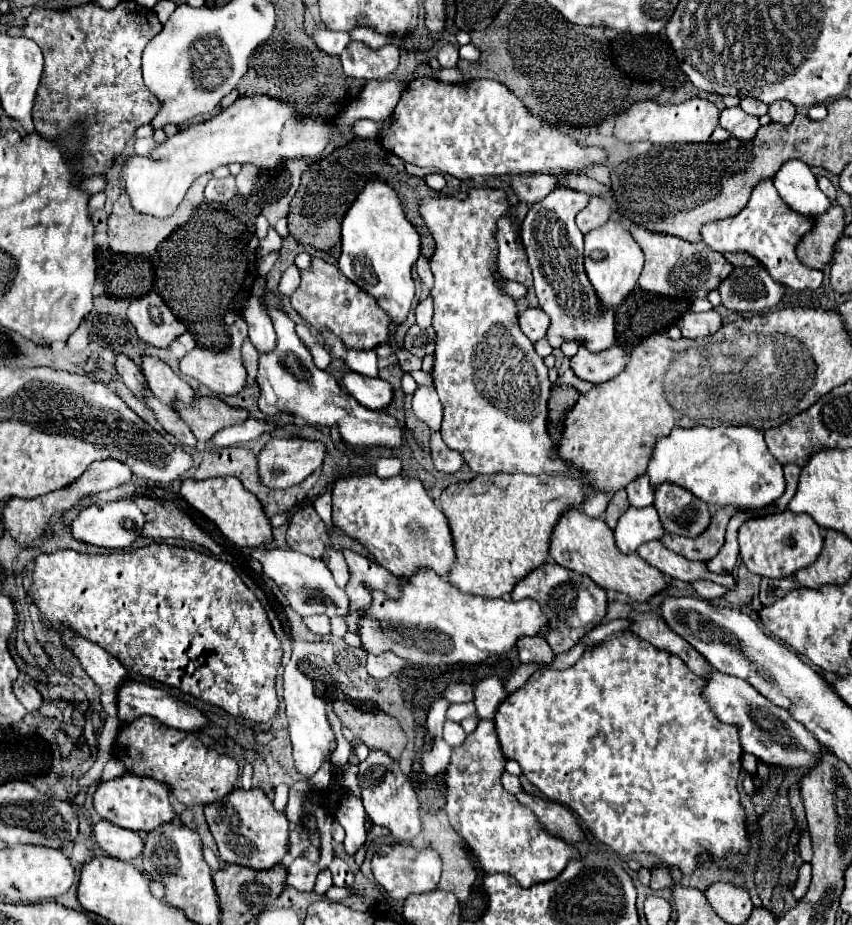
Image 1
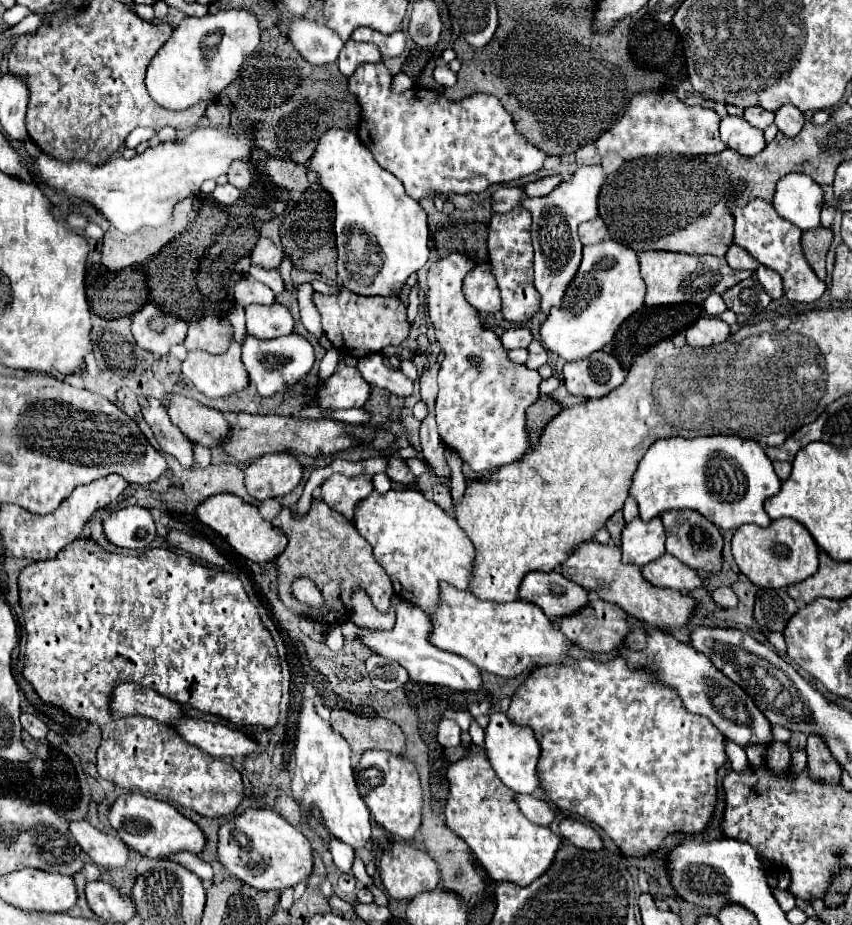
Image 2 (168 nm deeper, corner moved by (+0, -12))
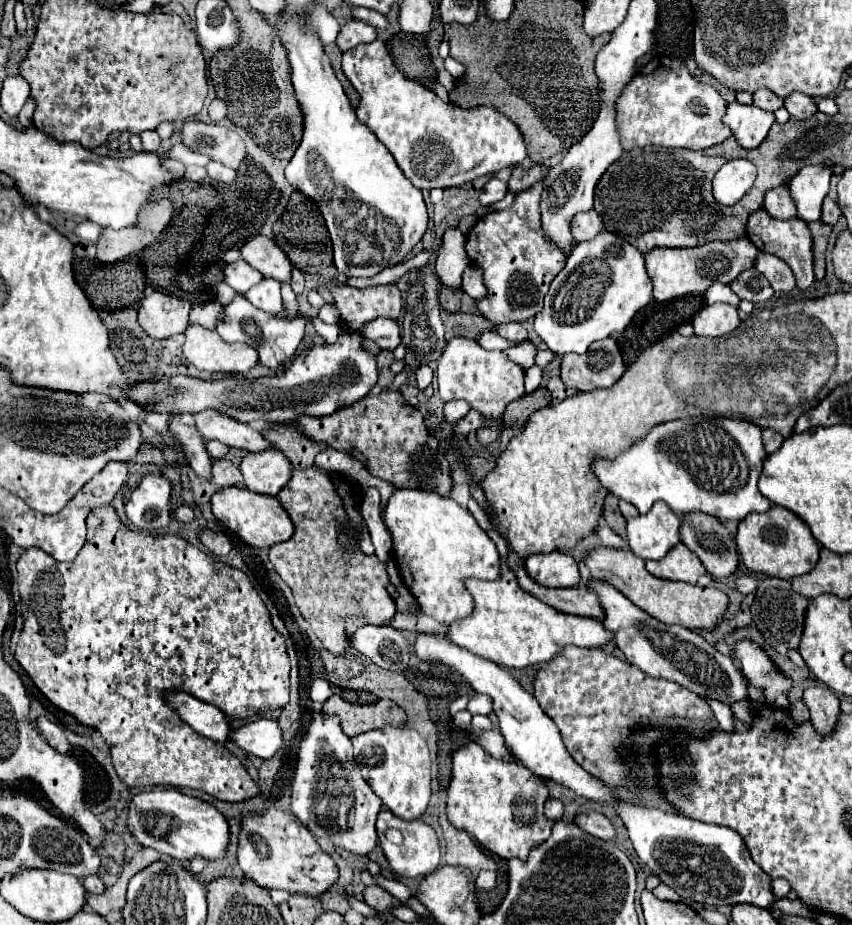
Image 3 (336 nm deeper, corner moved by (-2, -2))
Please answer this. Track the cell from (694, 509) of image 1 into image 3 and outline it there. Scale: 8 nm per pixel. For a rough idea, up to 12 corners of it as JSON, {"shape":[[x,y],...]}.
{"shape":[[686,513],[682,543],[712,577],[738,569],[736,543],[716,517]]}

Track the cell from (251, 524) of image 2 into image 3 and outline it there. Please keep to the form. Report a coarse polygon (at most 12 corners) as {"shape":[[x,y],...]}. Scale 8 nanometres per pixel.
{"shape":[[228,487],[212,513],[252,547],[294,535],[276,497]]}

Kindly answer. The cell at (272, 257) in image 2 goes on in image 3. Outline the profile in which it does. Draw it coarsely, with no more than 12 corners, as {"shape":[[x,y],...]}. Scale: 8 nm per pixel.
{"shape":[[268,237],[240,247],[264,277],[290,283],[292,263]]}

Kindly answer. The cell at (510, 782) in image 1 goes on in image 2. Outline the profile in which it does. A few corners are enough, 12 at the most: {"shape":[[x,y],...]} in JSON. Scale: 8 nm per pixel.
{"shape":[[514,795],[518,809],[536,825],[550,825],[548,801]]}

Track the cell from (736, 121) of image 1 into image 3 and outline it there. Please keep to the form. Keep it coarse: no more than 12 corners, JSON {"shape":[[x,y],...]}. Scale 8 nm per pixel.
{"shape":[[730,103],[724,125],[738,145],[758,147],[766,139],[774,113]]}

